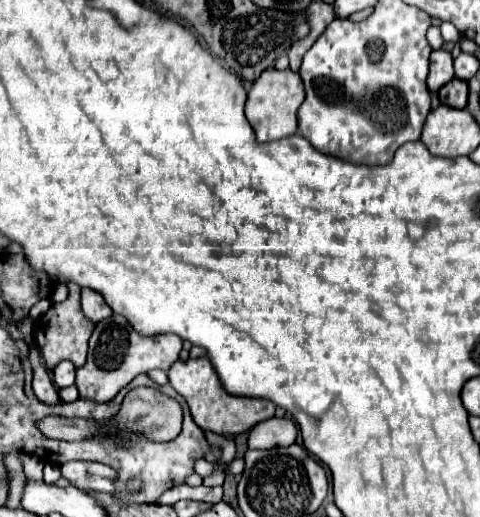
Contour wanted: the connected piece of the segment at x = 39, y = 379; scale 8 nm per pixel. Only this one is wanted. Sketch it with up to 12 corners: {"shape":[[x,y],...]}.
{"shape":[[43,366],[33,368],[33,390],[47,404],[57,402],[57,388]]}

